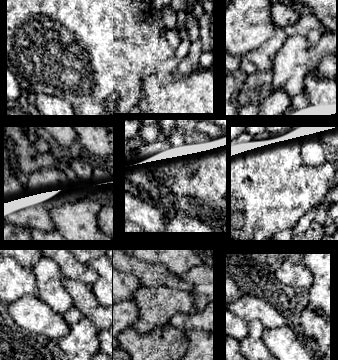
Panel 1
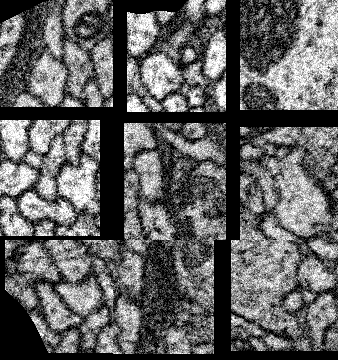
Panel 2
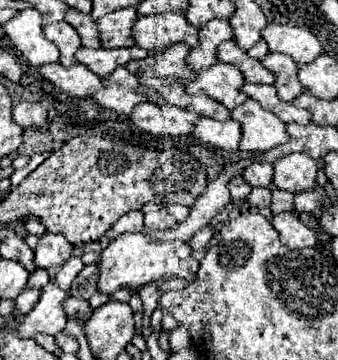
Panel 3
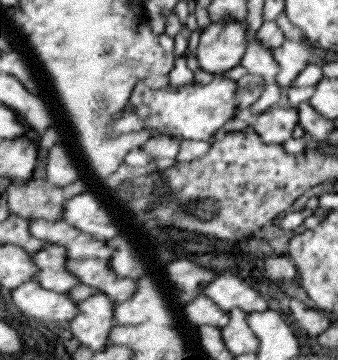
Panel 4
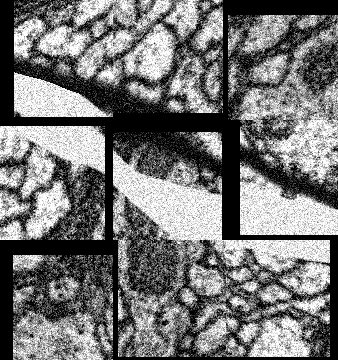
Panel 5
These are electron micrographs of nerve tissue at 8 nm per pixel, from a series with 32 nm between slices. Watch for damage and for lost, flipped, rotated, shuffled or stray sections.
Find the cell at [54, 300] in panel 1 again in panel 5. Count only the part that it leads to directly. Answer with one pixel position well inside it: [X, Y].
[119, 7]

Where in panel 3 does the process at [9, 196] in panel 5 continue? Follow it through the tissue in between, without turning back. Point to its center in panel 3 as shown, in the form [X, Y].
[66, 40]

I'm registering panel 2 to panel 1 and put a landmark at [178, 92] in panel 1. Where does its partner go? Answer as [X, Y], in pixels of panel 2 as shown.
[302, 182]

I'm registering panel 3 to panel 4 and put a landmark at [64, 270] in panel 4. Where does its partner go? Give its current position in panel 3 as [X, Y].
[279, 75]

